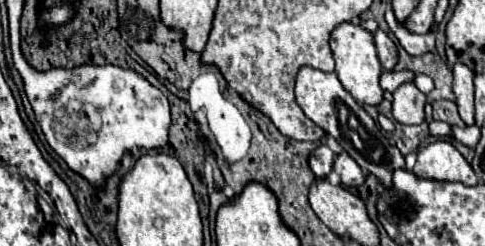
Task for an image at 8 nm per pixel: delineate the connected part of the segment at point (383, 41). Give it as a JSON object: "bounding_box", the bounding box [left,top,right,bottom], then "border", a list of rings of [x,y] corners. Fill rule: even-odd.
{"bounding_box":[374,30,398,72],"border":[[[376,30],[374,32],[374,44],[376,44],[376,50],[378,50],[378,58],[382,62],[382,68],[392,72],[396,62],[398,62],[398,50],[396,50],[396,44],[388,38],[388,34],[384,30]]]}

